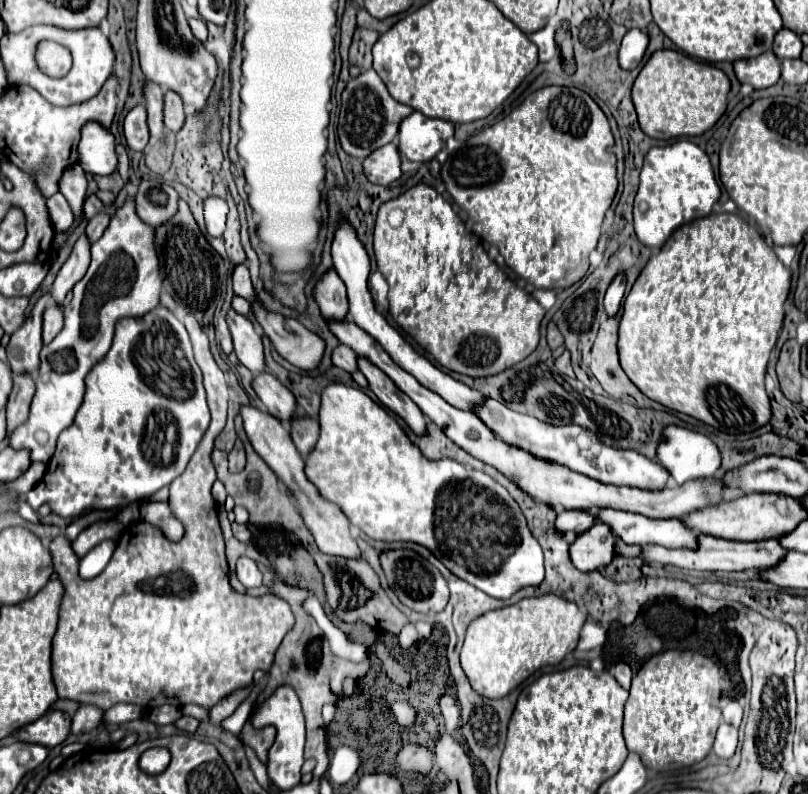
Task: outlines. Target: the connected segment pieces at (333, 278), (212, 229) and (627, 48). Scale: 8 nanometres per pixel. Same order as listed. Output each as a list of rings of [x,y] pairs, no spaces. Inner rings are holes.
[[[330,270],[318,284],[314,290],[314,296],[320,304],[322,316],[334,322],[344,322],[348,320],[348,296],[346,296],[346,288],[344,282],[340,280],[340,276]]]
[[[208,198],[204,202],[204,218],[206,218],[206,230],[212,238],[220,238],[226,224],[228,206],[220,198]]]
[[[632,30],[624,36],[622,46],[620,46],[620,54],[618,54],[618,62],[622,70],[634,70],[648,46],[648,34],[642,30]]]

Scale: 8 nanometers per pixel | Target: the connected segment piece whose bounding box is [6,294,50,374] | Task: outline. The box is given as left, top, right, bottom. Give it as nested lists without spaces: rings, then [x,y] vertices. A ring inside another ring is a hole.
[[[42,296],[32,314],[26,318],[24,326],[20,326],[6,346],[8,366],[12,374],[34,374],[40,366],[40,350],[42,350],[42,312],[48,304],[50,296]]]

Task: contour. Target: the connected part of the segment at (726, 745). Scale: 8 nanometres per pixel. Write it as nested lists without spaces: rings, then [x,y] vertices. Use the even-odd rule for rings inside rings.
[[[722,724],[718,728],[718,734],[716,734],[716,740],[714,740],[714,748],[712,752],[718,756],[718,758],[730,758],[736,750],[736,744],[738,744],[738,730],[728,726],[728,724]]]

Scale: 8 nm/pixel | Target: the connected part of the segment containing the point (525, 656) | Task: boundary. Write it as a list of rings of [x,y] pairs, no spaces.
[[[544,594],[524,598],[502,610],[492,610],[472,620],[460,652],[460,664],[474,692],[488,698],[504,698],[540,666],[558,664],[578,644],[586,614],[562,596]]]

